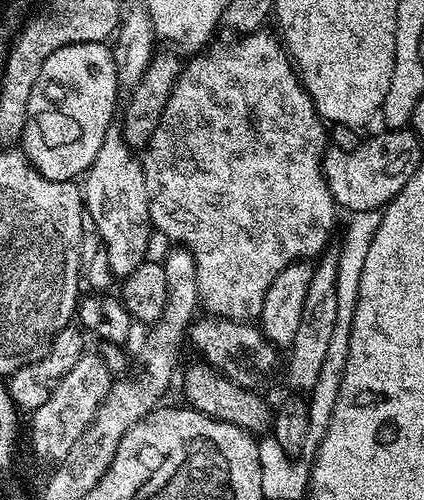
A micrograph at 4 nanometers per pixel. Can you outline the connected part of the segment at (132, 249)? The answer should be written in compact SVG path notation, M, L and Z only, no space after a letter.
M111 130L105 135L99 154L95 154L95 162L85 172L83 208L94 219L103 255L112 275L117 278L129 276L135 266L147 259L148 252L145 251L149 248L151 225L147 182L141 162L134 149L127 146L120 131Z

